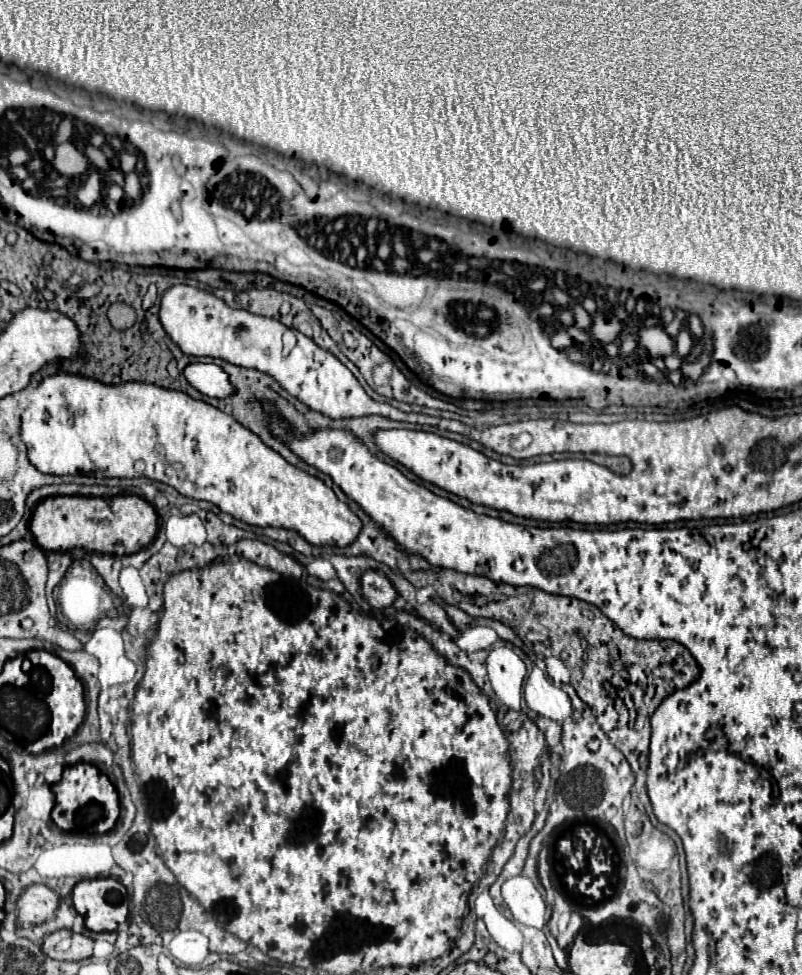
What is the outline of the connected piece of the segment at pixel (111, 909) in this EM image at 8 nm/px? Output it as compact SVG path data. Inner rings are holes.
M115 878L81 880L73 888L73 906L93 932L113 932L129 914L125 886Z

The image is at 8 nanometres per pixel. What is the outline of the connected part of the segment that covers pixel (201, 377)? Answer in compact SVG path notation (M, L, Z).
M189 364L185 368L185 376L193 388L211 398L227 398L233 390L227 374L213 364Z

